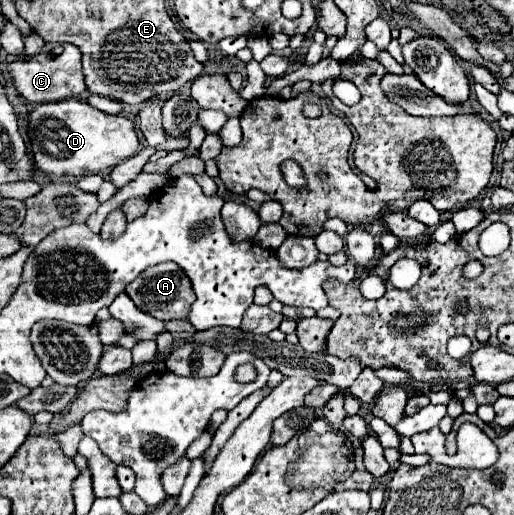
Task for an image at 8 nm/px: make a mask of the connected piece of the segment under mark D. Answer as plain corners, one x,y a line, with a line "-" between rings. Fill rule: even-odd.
79,98
39,104
29,112
29,142
39,170
55,176
87,176
115,168
139,150
135,126
125,116
105,114

